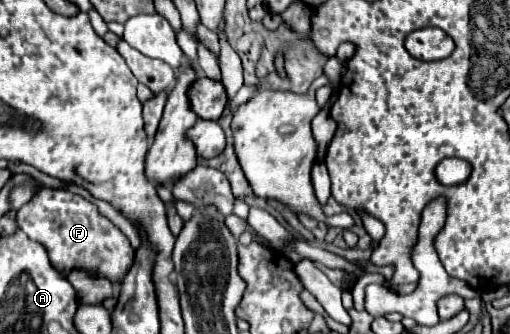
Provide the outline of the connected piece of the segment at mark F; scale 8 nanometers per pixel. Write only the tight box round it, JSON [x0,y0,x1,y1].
[16,187,134,283]

